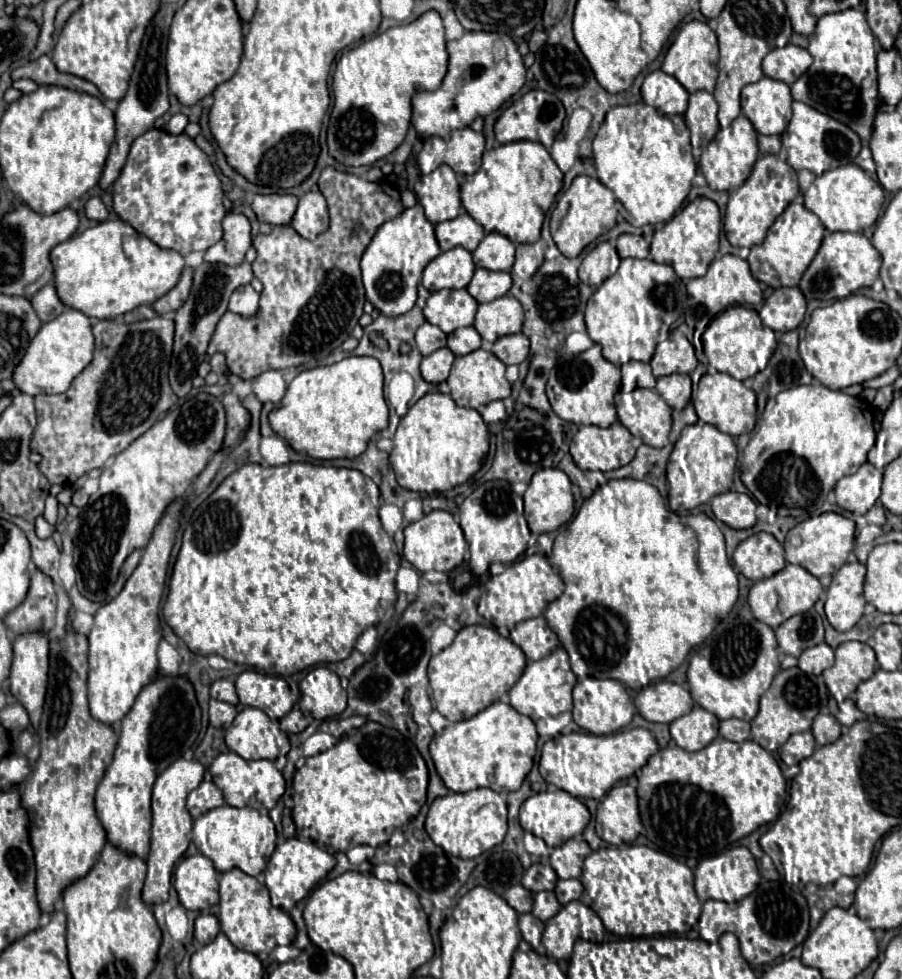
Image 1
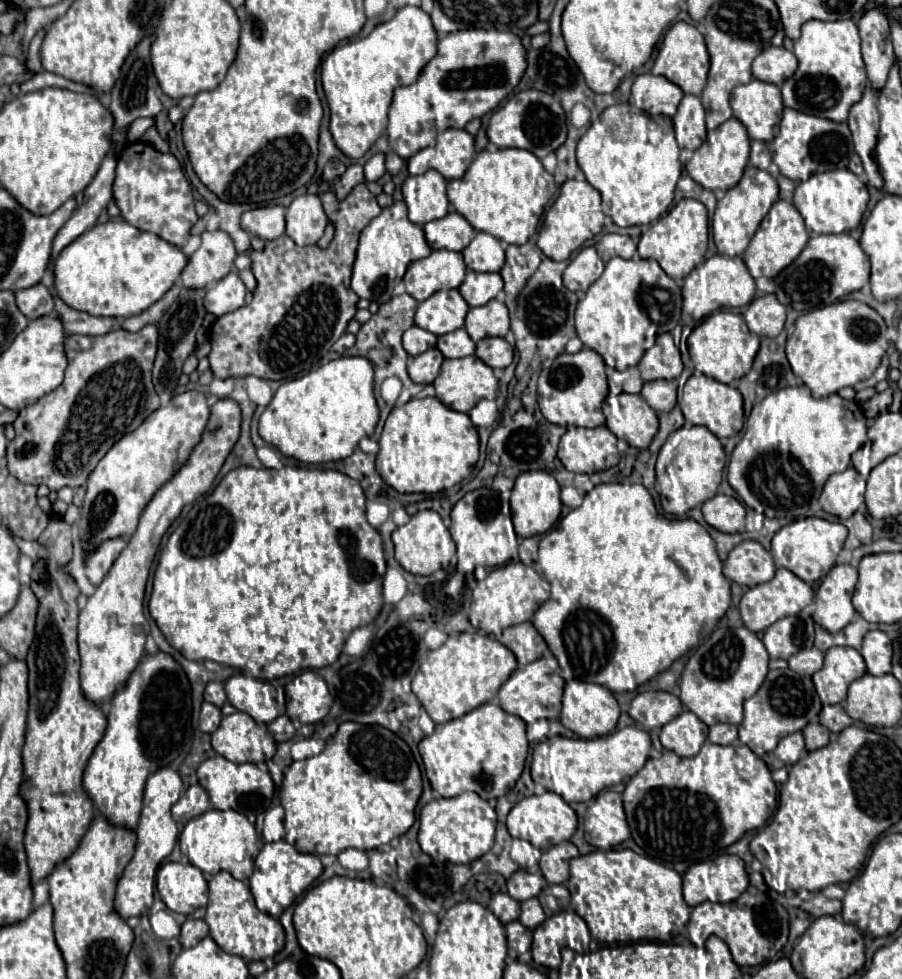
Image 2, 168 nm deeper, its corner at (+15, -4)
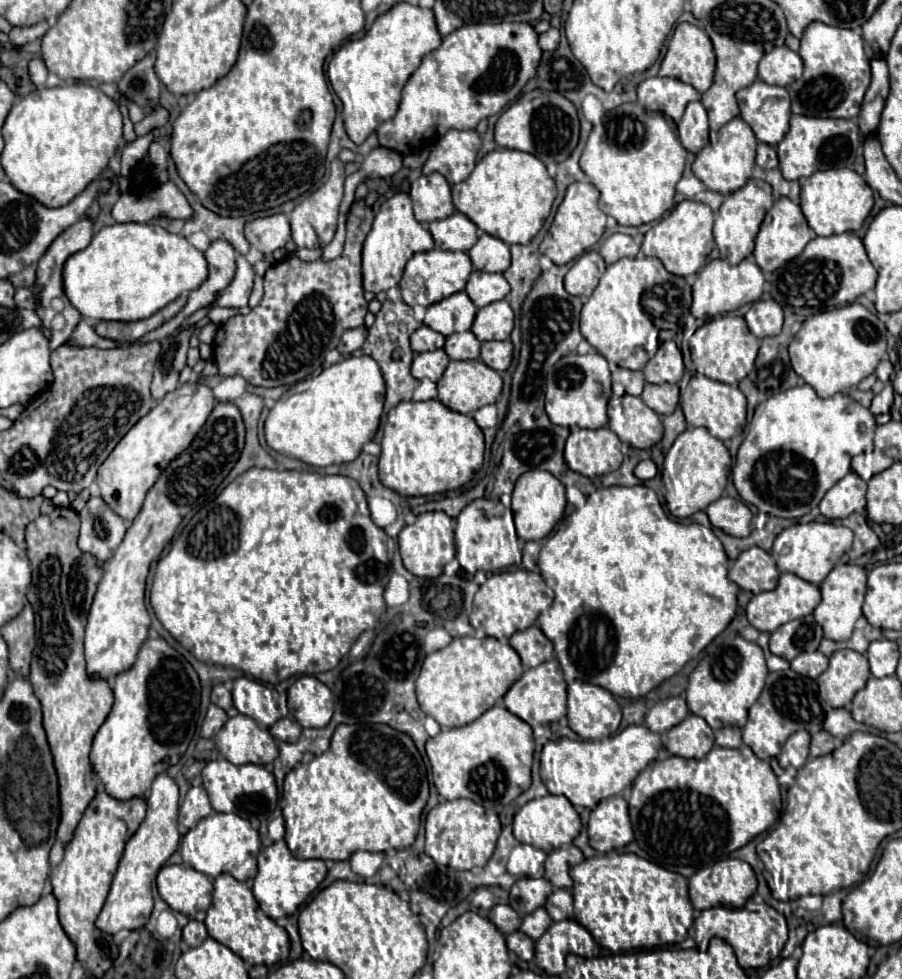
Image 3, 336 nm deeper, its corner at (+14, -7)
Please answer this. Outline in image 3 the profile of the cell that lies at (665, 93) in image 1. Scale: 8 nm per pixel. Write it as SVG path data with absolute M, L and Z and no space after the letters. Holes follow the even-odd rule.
M646 78L638 86L638 102L650 112L662 112L674 122L682 118L682 110L688 102L698 100L700 94L676 78Z

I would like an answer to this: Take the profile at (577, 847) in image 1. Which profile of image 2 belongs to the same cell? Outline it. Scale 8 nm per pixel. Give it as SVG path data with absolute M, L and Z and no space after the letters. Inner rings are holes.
M571 841L555 845L555 847L547 849L547 851L543 851L541 861L539 861L543 877L551 885L553 883L565 883L569 879L569 861L573 857L577 857L577 855L579 855L579 851Z

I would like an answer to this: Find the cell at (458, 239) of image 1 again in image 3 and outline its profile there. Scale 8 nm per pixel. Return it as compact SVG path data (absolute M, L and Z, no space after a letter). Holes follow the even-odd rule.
M454 212L444 220L434 220L428 224L428 230L436 242L438 250L470 250L478 240L478 228L462 212Z

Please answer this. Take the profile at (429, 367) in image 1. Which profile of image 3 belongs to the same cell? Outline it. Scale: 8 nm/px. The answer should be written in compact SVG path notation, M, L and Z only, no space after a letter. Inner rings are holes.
M434 350L434 352L424 352L416 354L412 362L412 376L416 380L430 378L432 382L438 382L448 366L448 356L444 350Z

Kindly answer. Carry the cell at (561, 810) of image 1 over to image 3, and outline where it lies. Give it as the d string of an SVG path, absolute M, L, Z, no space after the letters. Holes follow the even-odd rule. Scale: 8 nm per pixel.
M548 794L538 800L526 802L514 816L514 836L518 842L526 842L530 846L538 846L546 854L560 848L562 844L570 844L580 832L580 816L570 802L562 796Z

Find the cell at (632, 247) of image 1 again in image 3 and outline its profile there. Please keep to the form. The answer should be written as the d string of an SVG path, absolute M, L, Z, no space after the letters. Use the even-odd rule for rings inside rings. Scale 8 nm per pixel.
M612 234L604 240L600 246L600 256L606 264L612 264L620 258L636 258L640 252L640 246L626 234Z

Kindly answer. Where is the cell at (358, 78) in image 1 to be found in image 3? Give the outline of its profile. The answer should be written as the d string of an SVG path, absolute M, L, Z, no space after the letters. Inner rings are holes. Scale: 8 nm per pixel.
M400 2L378 16L362 38L350 40L334 52L326 74L334 94L342 100L344 128L354 144L362 144L382 122L396 114L406 80L420 66L422 58L438 46L440 34L432 10Z

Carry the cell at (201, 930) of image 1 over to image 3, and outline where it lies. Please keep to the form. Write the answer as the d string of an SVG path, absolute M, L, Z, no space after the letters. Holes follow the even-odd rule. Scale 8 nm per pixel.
M190 920L190 922L182 928L182 940L184 940L190 948L200 946L206 938L208 938L208 932L204 922Z

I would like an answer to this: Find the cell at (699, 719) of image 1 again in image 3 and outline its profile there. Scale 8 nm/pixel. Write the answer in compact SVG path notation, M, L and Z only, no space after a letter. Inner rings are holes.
M688 714L678 726L666 732L666 750L682 758L704 758L714 746L714 734L704 718Z

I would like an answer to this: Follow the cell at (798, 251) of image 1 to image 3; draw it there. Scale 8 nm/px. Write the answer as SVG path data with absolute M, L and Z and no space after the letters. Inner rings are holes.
M780 198L774 202L774 206L770 208L770 212L766 214L766 218L760 226L760 232L756 236L754 260L762 272L774 272L774 270L782 268L786 262L790 262L792 258L796 258L814 236L816 234L814 234L814 230L810 230L800 206L788 198Z

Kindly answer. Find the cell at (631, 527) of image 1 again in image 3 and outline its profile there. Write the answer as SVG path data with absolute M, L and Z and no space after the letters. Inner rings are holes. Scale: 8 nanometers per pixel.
M610 486L610 488L598 488L586 498L586 504L582 508L576 508L570 516L566 516L558 530L546 540L546 544L540 550L538 556L538 568L544 578L544 582L554 590L556 598L548 610L544 610L538 618L540 630L546 634L546 638L554 644L556 658L562 666L564 680L570 684L572 680L582 680L588 684L596 684L612 692L614 696L620 698L640 698L648 694L652 688L656 688L662 680L674 676L676 672L682 670L682 666L698 656L734 618L736 614L736 594L738 586L728 580L728 556L722 548L722 542L714 536L714 532L706 526L700 526L696 522L692 524L682 524L676 520L670 520L666 512L662 510L658 496L652 488L648 486L632 486L632 488L620 488L620 486Z

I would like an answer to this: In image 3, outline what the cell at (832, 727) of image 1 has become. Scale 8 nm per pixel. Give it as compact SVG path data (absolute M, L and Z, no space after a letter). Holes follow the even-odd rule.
M820 730L816 734L812 734L812 742L810 742L810 758L822 756L822 754L830 754L836 748L834 736L828 734L826 730Z

